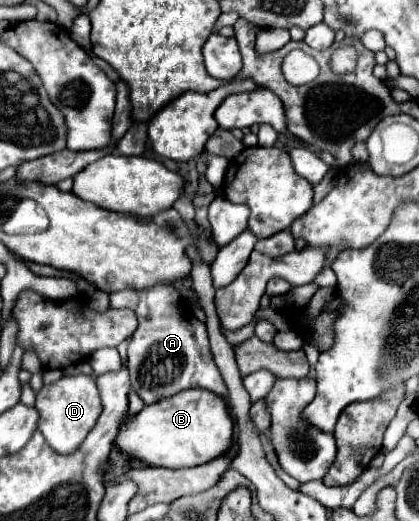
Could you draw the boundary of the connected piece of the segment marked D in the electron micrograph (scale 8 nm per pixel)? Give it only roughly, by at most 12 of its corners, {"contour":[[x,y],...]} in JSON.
{"contour":[[63,374],[37,392],[39,430],[71,454],[101,414],[97,378]]}

